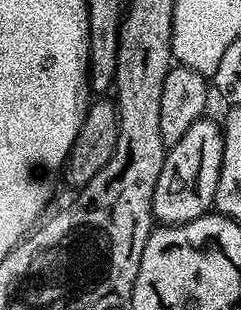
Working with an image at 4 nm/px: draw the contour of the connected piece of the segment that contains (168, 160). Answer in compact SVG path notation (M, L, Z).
M208 119L196 120L194 126L190 126L190 130L186 130L186 134L167 149L152 199L153 217L161 225L185 224L213 207L222 170L224 129L217 121L215 124Z

